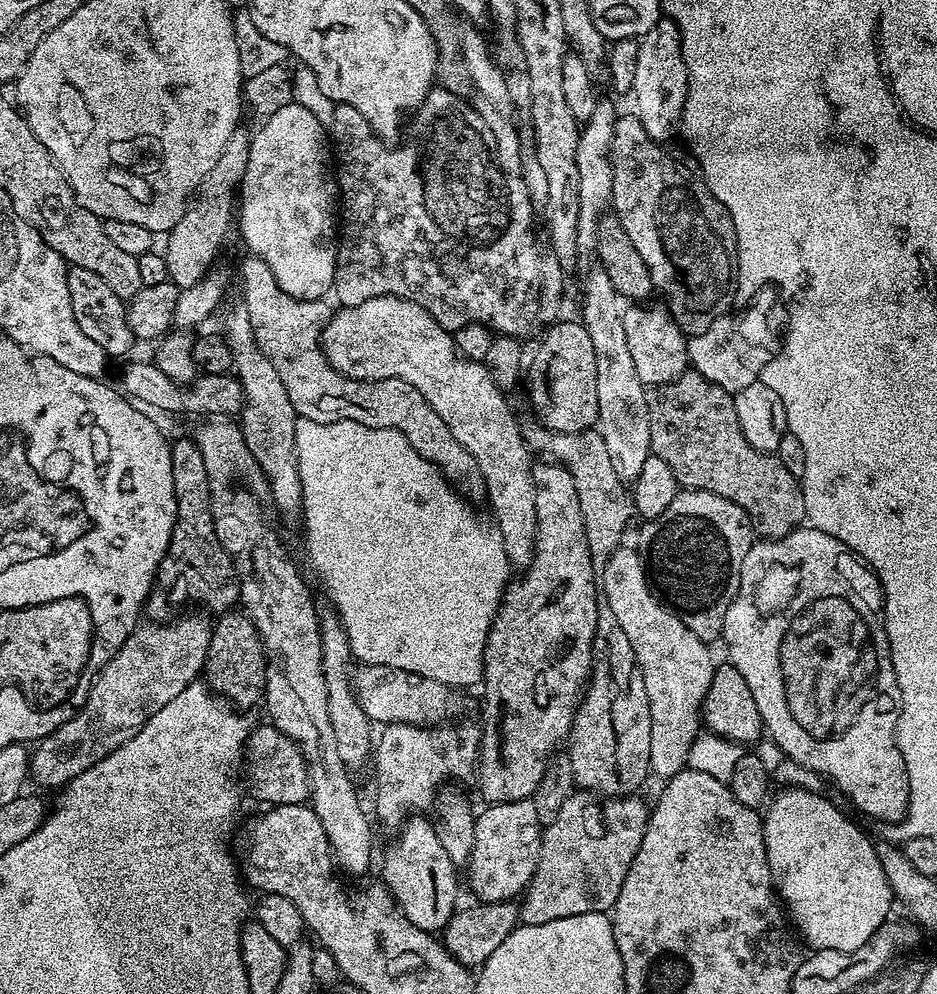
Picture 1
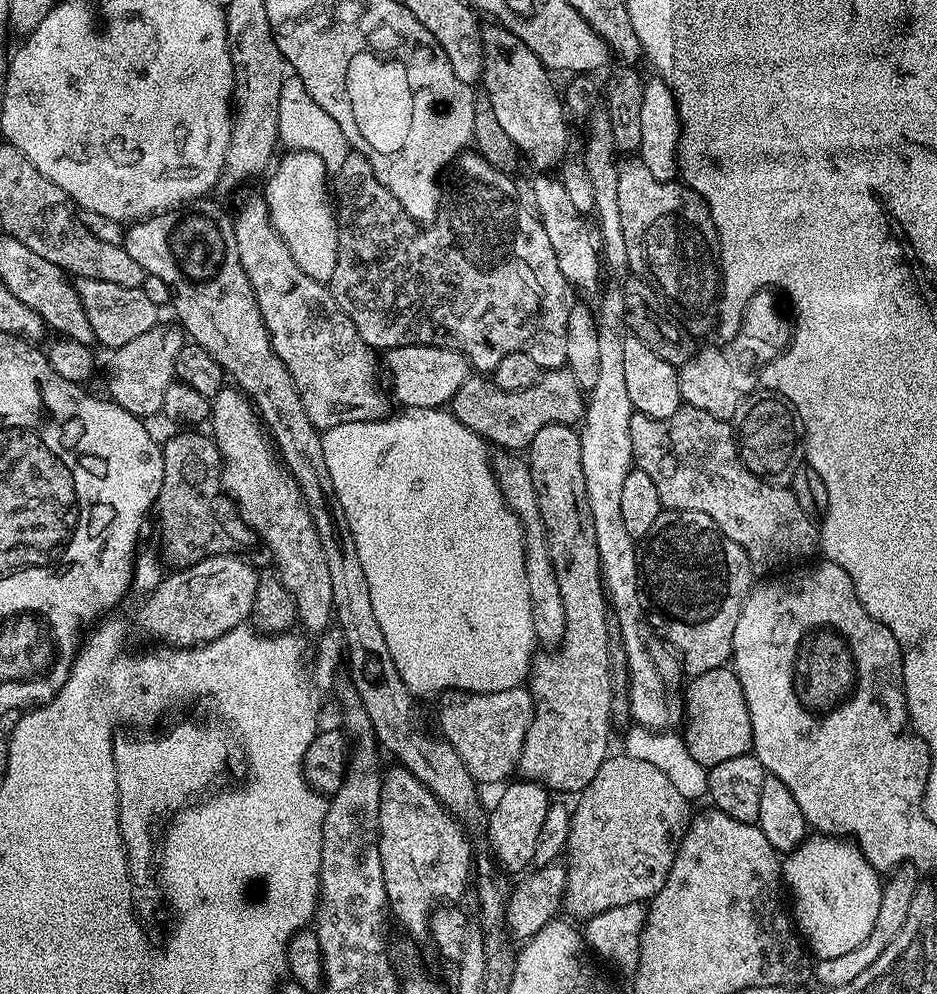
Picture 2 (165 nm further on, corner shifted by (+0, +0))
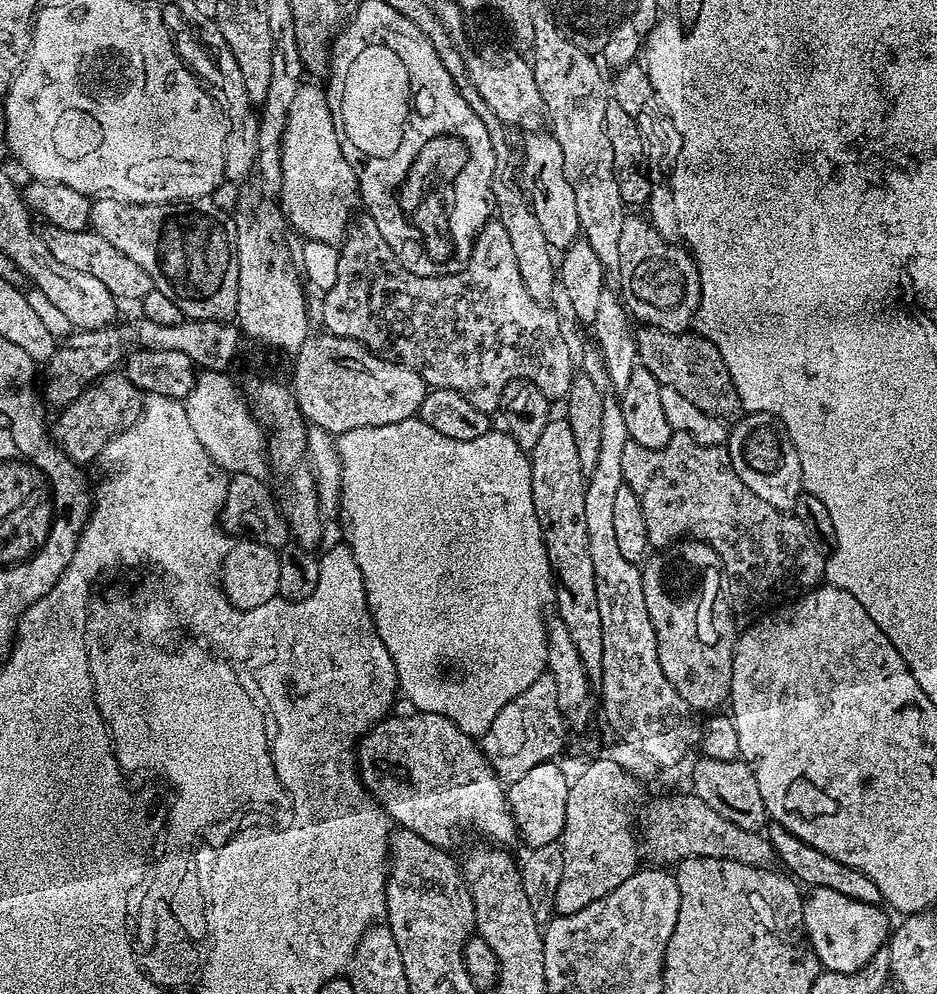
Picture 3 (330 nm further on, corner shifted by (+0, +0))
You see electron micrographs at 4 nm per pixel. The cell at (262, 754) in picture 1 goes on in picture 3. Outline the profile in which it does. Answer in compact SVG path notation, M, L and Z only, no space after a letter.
M409 711L409 716L396 716L397 714L389 714L384 719L378 721L376 725L360 740L355 751L356 766L360 773L360 780L364 784L364 788L372 793L372 796L386 810L388 819L393 825L410 830L414 834L418 834L420 838L426 838L426 842L430 842L434 846L445 850L455 849L455 844L464 836L467 828L473 828L476 832L481 832L485 836L485 841L491 842L496 846L512 846L508 844L517 843L518 833L516 823L512 817L512 811L508 805L508 793L503 780L496 776L495 770L490 766L490 762L484 756L484 752L480 749L479 743L473 737L467 736L457 724L450 722L450 718L446 718L442 714L430 714L429 712Z

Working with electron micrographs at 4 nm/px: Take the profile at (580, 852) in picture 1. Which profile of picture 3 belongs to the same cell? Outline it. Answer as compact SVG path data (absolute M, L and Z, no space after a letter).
M664 796L648 808L648 817L642 828L642 848L653 856L660 866L675 866L686 858L726 858L742 862L746 866L767 868L776 860L776 851L763 831L751 832L726 822L722 814L710 810L702 798L688 796Z

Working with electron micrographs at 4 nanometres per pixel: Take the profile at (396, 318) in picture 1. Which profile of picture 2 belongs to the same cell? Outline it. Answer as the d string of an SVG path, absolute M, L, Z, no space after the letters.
M500 454L494 460L494 471L496 481L504 495L504 501L508 503L508 509L513 512L520 520L520 525L524 528L524 549L526 550L526 590L530 590L530 614L534 618L534 634L537 641L545 649L555 650L560 647L566 634L566 606L562 606L562 590L558 590L558 574L554 574L554 562L550 558L550 546L544 536L544 523L542 514L536 505L536 491L532 475L528 469L527 463L523 459L515 460L515 455Z

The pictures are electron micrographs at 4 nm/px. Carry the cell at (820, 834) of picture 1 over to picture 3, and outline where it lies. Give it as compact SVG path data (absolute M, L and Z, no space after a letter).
M813 888L804 896L804 928L808 932L808 942L814 954L820 960L820 967L826 972L850 974L862 970L878 950L889 943L889 913L880 904L867 904L846 898L846 894L838 894L838 890L829 888Z

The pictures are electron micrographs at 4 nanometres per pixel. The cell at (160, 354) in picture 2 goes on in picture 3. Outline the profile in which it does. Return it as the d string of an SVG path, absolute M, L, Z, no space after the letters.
M113 370L101 380L89 386L74 402L63 405L59 409L60 417L56 424L51 425L50 435L64 453L76 463L77 466L85 466L92 459L103 453L104 447L119 434L125 432L134 422L140 420L144 409L145 397L134 382L120 370Z

